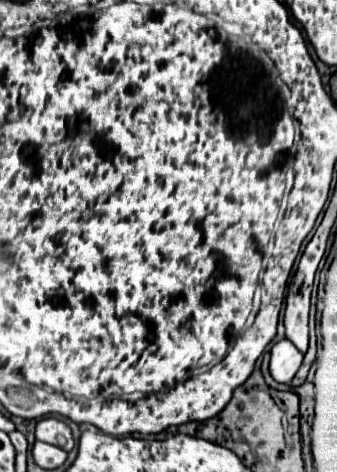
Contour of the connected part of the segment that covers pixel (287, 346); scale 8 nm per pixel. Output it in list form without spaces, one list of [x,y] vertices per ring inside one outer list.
[[[284,338],[276,342],[270,350],[270,374],[276,382],[290,382],[302,364],[302,354],[294,348],[294,344]]]

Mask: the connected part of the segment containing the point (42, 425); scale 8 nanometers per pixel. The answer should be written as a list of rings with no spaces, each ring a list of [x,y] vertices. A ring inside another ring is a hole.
[[[42,418],[42,420],[38,420],[38,424],[36,424],[36,440],[60,446],[66,452],[70,452],[72,446],[74,446],[70,428],[62,420],[56,420],[56,418]]]

